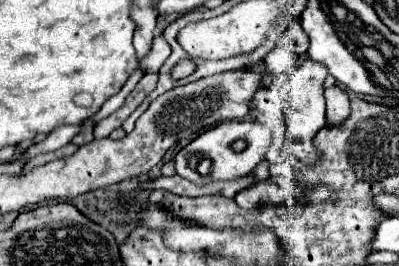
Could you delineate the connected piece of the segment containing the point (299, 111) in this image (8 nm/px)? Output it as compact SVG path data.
M306 59L300 67L292 71L288 81L282 87L282 107L284 107L284 121L288 127L288 137L284 141L282 151L294 155L298 161L306 165L314 165L320 161L320 151L312 145L312 139L316 131L320 131L326 125L324 117L324 79L328 71L322 63L316 63L312 59Z

